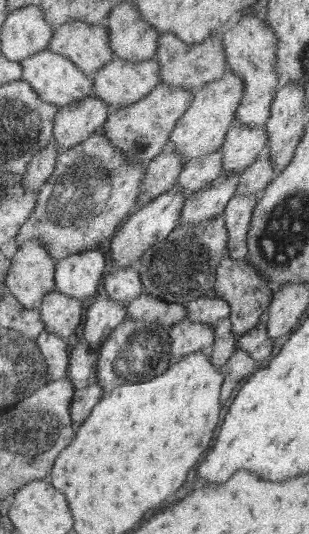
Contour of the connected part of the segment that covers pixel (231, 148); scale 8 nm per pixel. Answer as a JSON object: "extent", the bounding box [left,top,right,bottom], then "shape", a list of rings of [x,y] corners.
{"extent":[223,123,270,175],"shape":[[[235,123],[228,131],[224,151],[223,175],[242,175],[253,165],[270,145],[270,135],[265,126],[251,128]]]}

